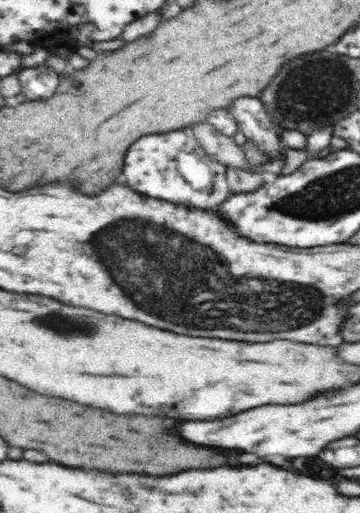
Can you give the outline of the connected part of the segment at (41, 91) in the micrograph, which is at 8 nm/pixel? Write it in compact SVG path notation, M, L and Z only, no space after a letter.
M48 65L26 67L26 69L18 70L16 74L21 84L21 93L32 101L52 97L61 79Z

